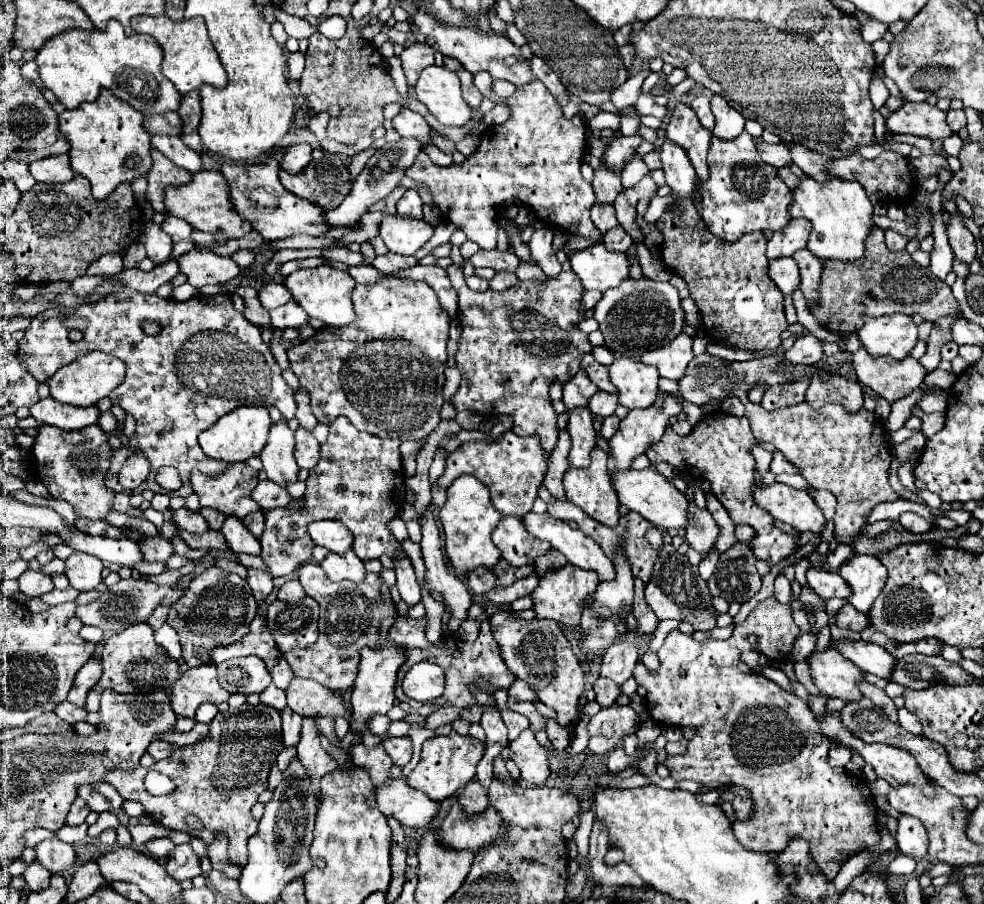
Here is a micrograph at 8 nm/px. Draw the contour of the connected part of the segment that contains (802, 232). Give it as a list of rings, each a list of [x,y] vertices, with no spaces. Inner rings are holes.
[[[791,220],[783,232],[775,232],[773,238],[767,242],[767,258],[781,258],[793,256],[797,250],[805,248],[807,238],[811,232],[811,222],[807,220]]]

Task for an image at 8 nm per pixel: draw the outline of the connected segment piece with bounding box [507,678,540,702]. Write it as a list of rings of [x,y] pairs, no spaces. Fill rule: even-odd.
[[[515,678],[515,682],[509,686],[507,694],[509,694],[509,698],[513,698],[513,700],[529,700],[529,702],[540,702],[535,692],[529,688],[529,684],[527,684],[527,682],[523,682],[523,680],[519,680],[519,678]]]

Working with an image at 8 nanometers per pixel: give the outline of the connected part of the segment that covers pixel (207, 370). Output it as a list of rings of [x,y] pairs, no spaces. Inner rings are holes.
[[[125,286],[117,294],[111,294],[105,300],[95,302],[95,304],[83,304],[79,308],[49,308],[45,312],[41,312],[39,316],[35,316],[31,320],[29,328],[25,330],[23,340],[19,342],[19,354],[25,358],[29,374],[39,382],[49,380],[55,374],[55,370],[59,370],[61,366],[69,364],[79,354],[83,354],[81,350],[85,350],[85,352],[99,350],[105,354],[113,354],[119,360],[123,360],[127,366],[125,382],[121,386],[117,386],[109,394],[109,398],[113,404],[119,404],[127,414],[133,416],[137,427],[135,435],[127,440],[127,444],[119,450],[113,450],[113,454],[111,454],[111,468],[105,474],[105,486],[111,488],[113,492],[123,490],[117,480],[117,474],[119,474],[121,464],[125,462],[127,454],[141,451],[145,452],[147,458],[151,460],[151,472],[139,488],[125,490],[125,492],[141,494],[145,488],[149,488],[153,492],[163,492],[163,488],[159,488],[155,482],[155,474],[161,466],[173,466],[179,470],[183,486],[177,492],[167,492],[167,494],[187,498],[189,494],[193,494],[193,486],[189,482],[193,470],[199,470],[207,476],[219,476],[219,474],[223,474],[223,468],[225,468],[223,462],[215,462],[203,454],[201,446],[197,444],[199,432],[207,430],[213,422],[217,422],[227,412],[231,412],[239,406],[245,406],[245,404],[247,406],[273,404],[281,410],[285,420],[295,418],[297,404],[293,400],[293,390],[283,380],[281,368],[275,362],[275,358],[269,350],[269,344],[265,344],[261,340],[259,326],[249,324],[243,318],[243,314],[233,308],[231,296],[227,296],[227,294],[217,294],[217,296],[197,294],[185,302],[177,302],[171,298],[159,298],[157,294],[135,292]],[[145,320],[159,322],[163,328],[161,334],[147,336],[141,330],[141,322],[145,322]],[[71,330],[81,330],[85,338],[81,342],[69,342],[67,334]]]

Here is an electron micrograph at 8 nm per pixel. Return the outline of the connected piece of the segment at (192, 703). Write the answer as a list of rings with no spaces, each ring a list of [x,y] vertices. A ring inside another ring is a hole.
[[[215,664],[191,668],[171,684],[171,706],[179,718],[193,718],[199,704],[227,702],[229,694],[219,686]]]

